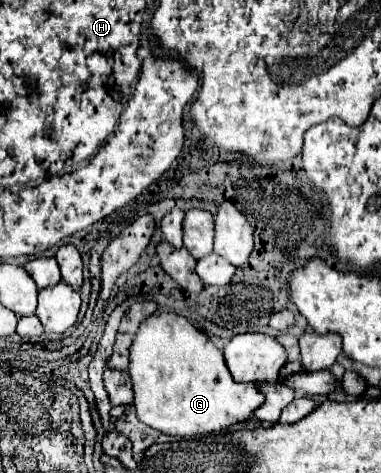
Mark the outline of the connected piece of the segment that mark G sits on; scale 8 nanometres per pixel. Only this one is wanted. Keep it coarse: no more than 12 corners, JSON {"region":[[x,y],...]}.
{"region":[[154,313],[130,345],[136,417],[166,435],[264,403],[186,317]]}

